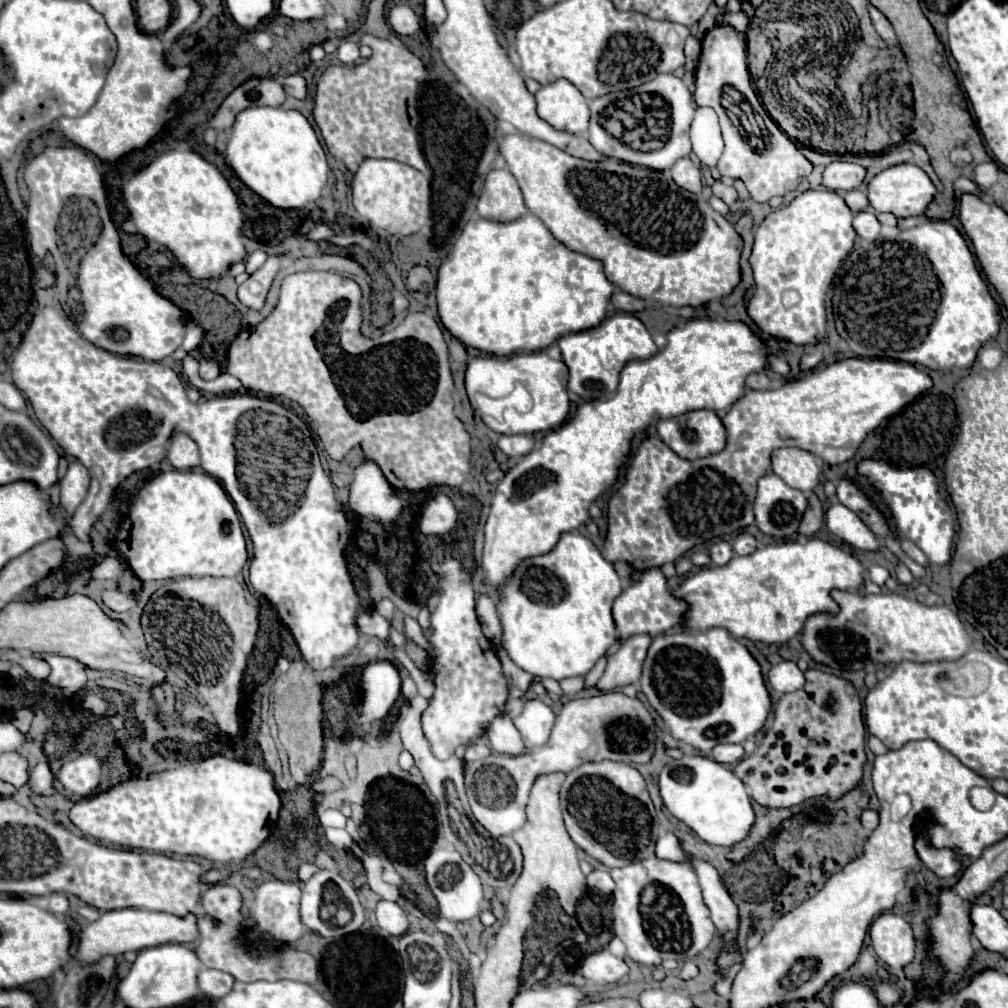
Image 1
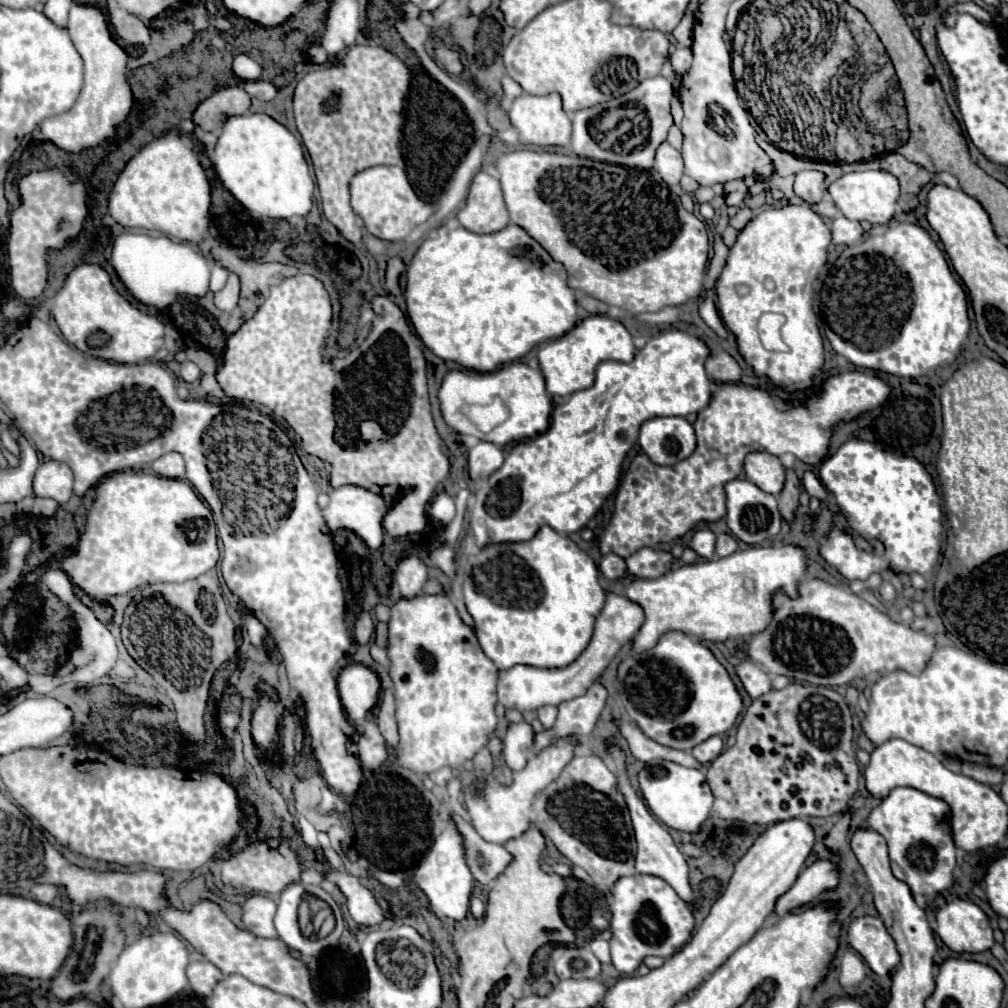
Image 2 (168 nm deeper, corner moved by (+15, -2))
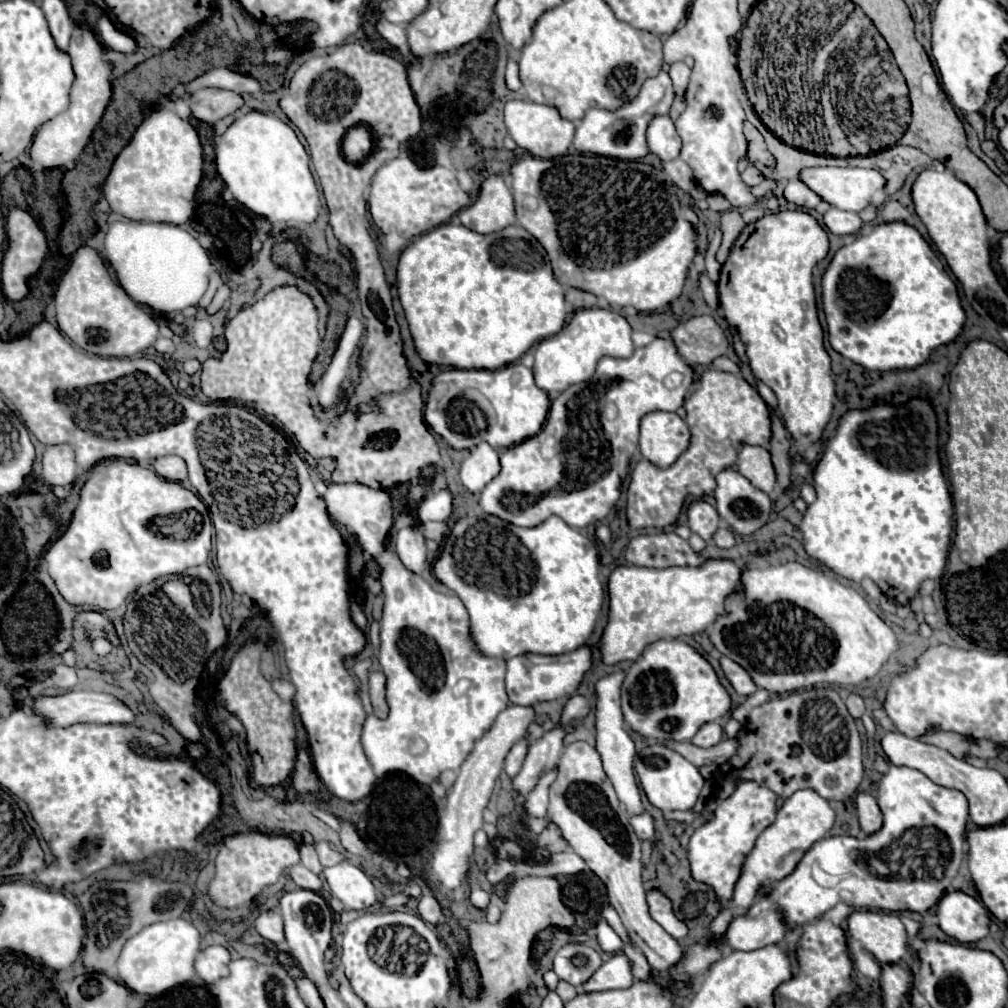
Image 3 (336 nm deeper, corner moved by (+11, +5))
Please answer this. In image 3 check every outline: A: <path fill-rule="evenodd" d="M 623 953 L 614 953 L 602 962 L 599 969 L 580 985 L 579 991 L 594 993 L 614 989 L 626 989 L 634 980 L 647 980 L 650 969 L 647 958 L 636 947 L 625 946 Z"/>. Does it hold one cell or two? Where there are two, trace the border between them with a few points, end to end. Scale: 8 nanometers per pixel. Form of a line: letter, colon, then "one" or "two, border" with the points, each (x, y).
A: two, border (623, 952), (628, 958), (629, 967), (634, 979)

